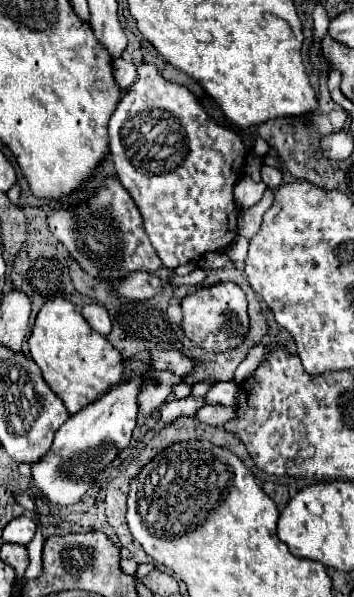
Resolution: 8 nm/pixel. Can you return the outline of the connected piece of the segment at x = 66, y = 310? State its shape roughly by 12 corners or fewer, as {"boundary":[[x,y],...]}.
{"boundary":[[65,298],[29,354],[71,414],[123,382],[123,358]]}

